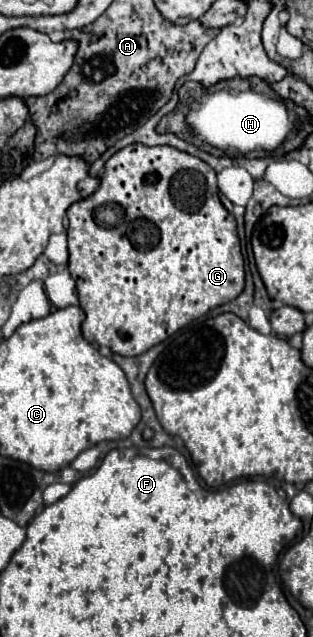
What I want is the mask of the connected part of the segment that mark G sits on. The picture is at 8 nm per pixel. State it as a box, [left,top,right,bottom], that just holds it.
[67,143,245,357]

